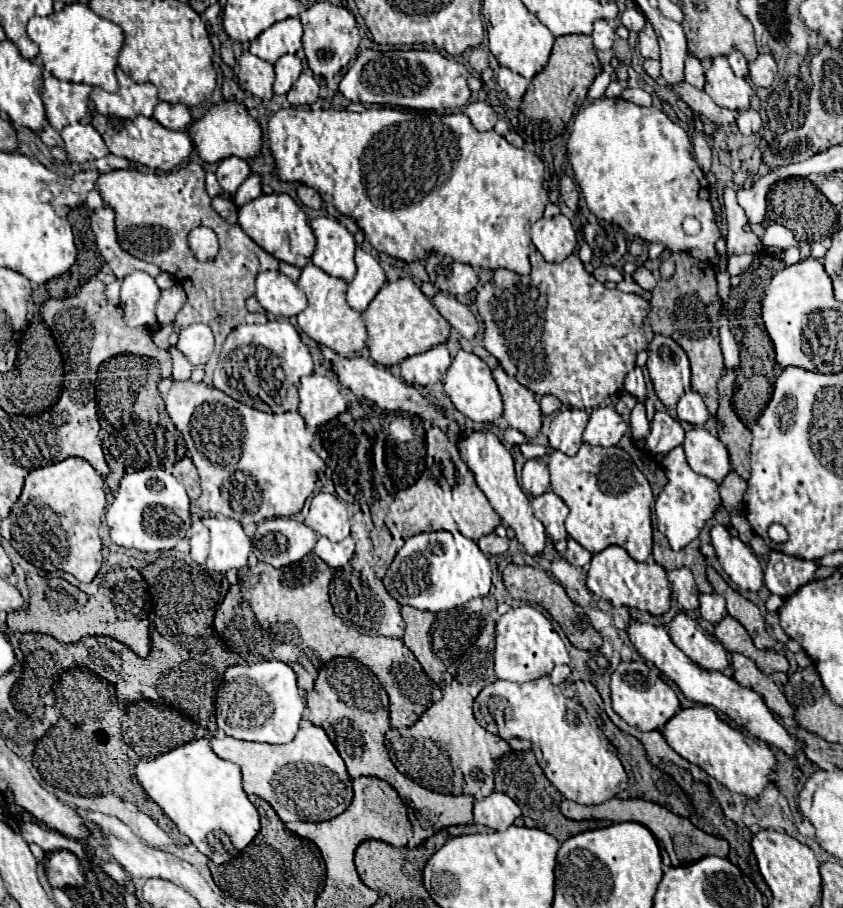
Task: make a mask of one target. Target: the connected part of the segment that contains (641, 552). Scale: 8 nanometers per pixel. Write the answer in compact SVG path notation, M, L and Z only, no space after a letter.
M583 444L575 456L553 450L548 457L550 489L567 504L567 534L591 554L617 544L637 562L651 556L651 486L621 448Z

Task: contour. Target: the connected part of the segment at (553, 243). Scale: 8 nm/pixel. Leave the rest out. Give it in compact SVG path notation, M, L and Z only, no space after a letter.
M563 214L537 220L531 226L531 240L547 262L563 262L577 244L573 226Z

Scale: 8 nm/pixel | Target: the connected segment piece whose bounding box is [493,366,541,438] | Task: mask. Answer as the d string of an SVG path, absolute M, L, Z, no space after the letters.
M501 366L493 368L493 378L499 386L505 412L503 418L511 428L517 428L527 438L535 438L541 430L541 412L535 402L535 394L521 386L513 376L509 376Z

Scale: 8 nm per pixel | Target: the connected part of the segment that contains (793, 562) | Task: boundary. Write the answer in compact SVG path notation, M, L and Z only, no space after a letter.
M769 552L765 566L765 586L777 596L789 596L803 584L813 580L817 562L795 558L783 552Z

